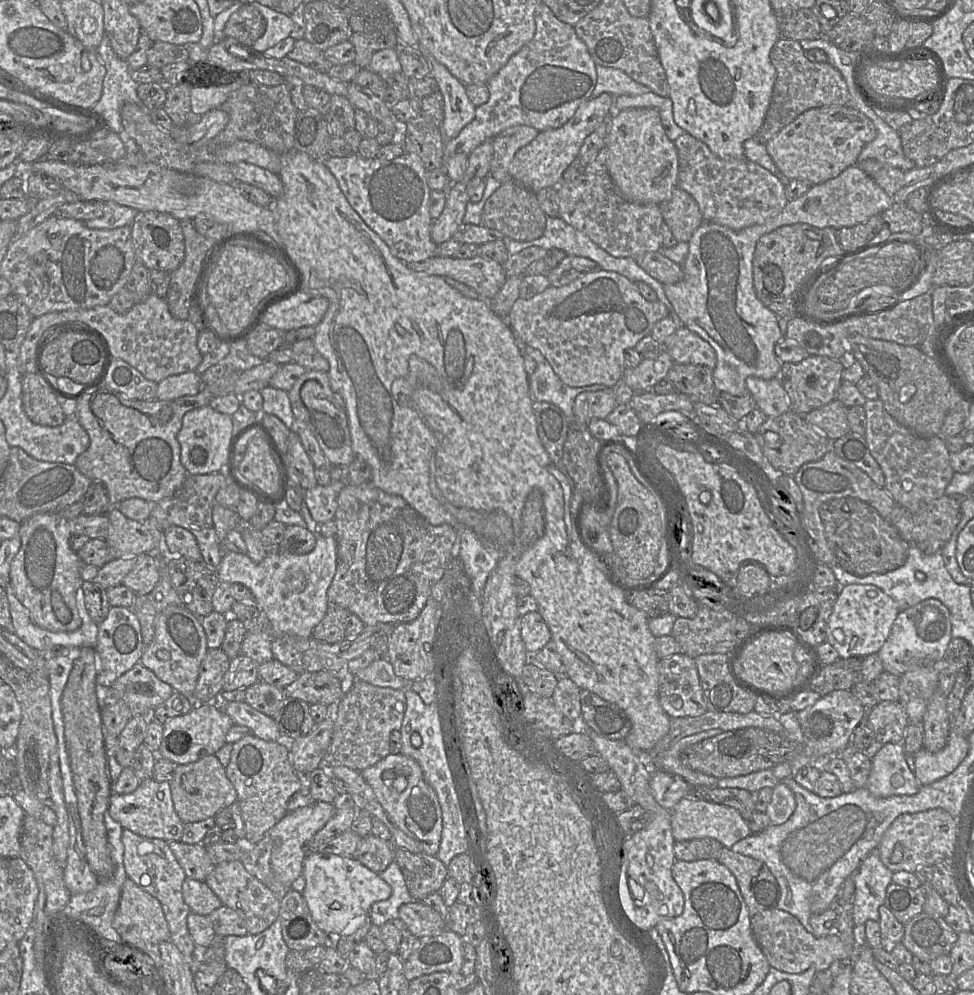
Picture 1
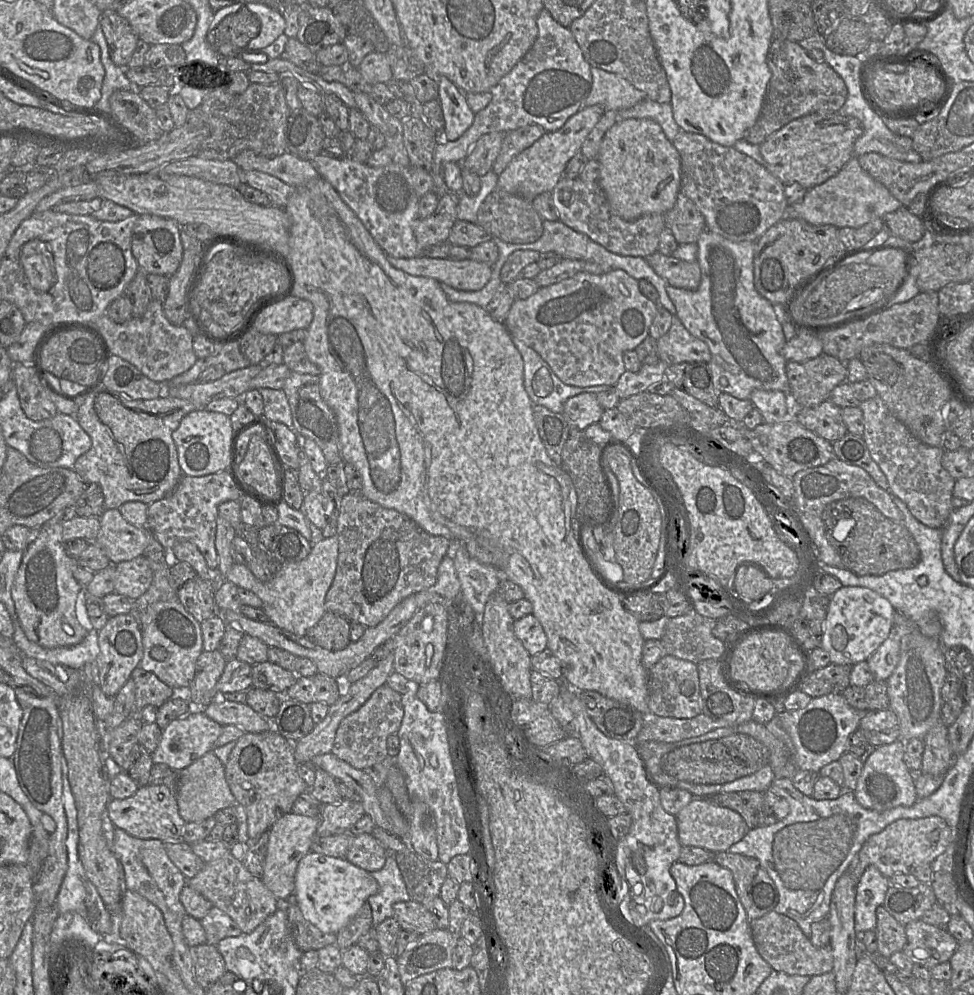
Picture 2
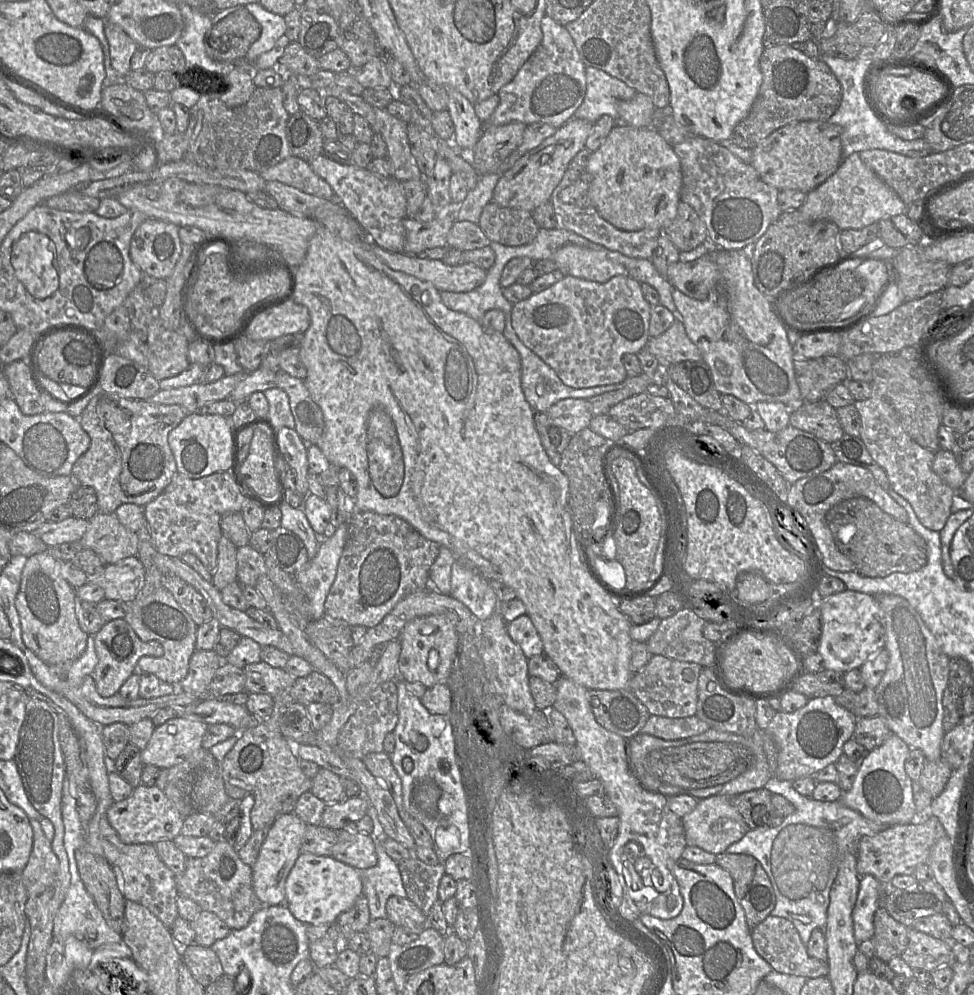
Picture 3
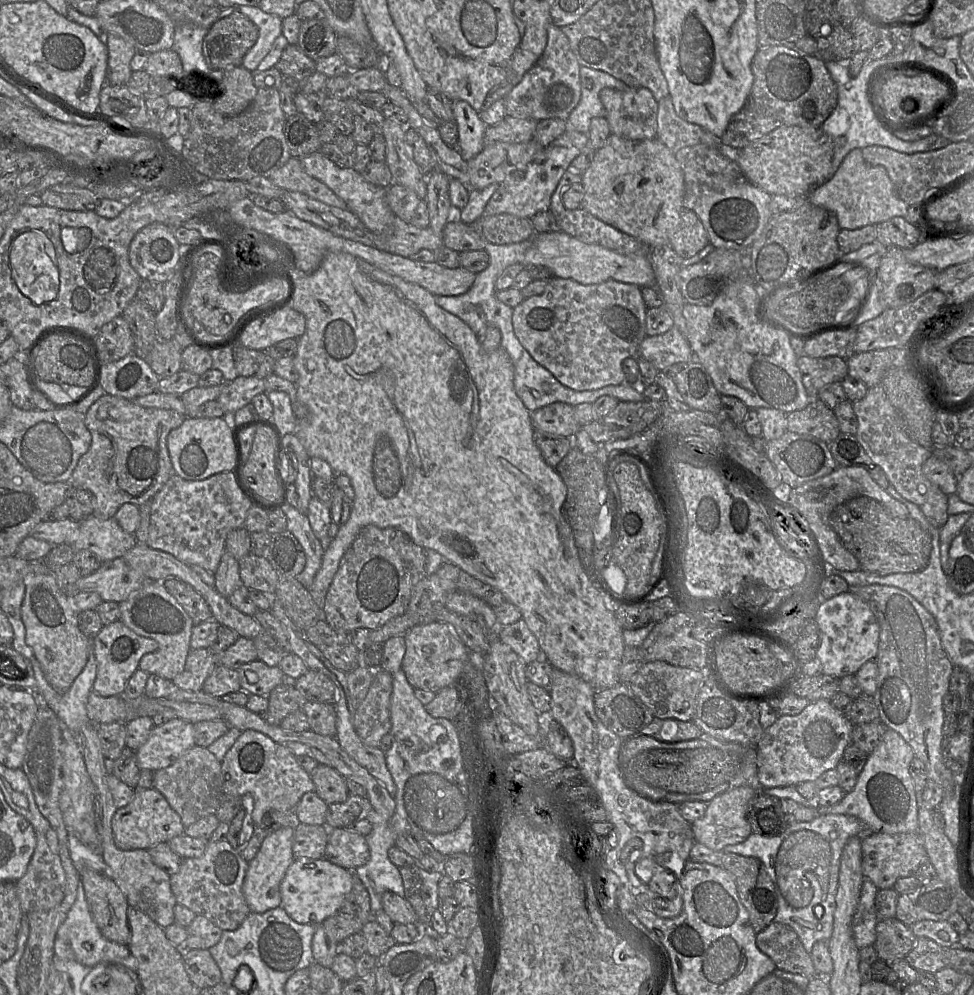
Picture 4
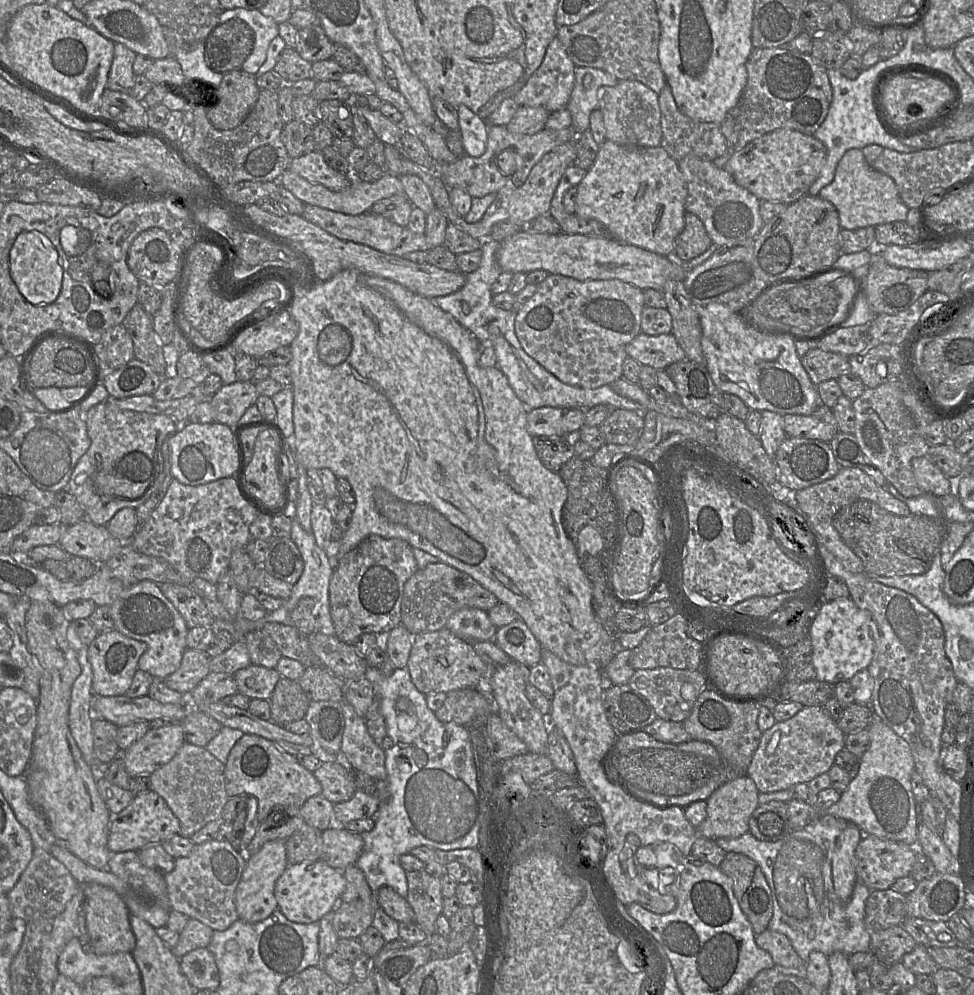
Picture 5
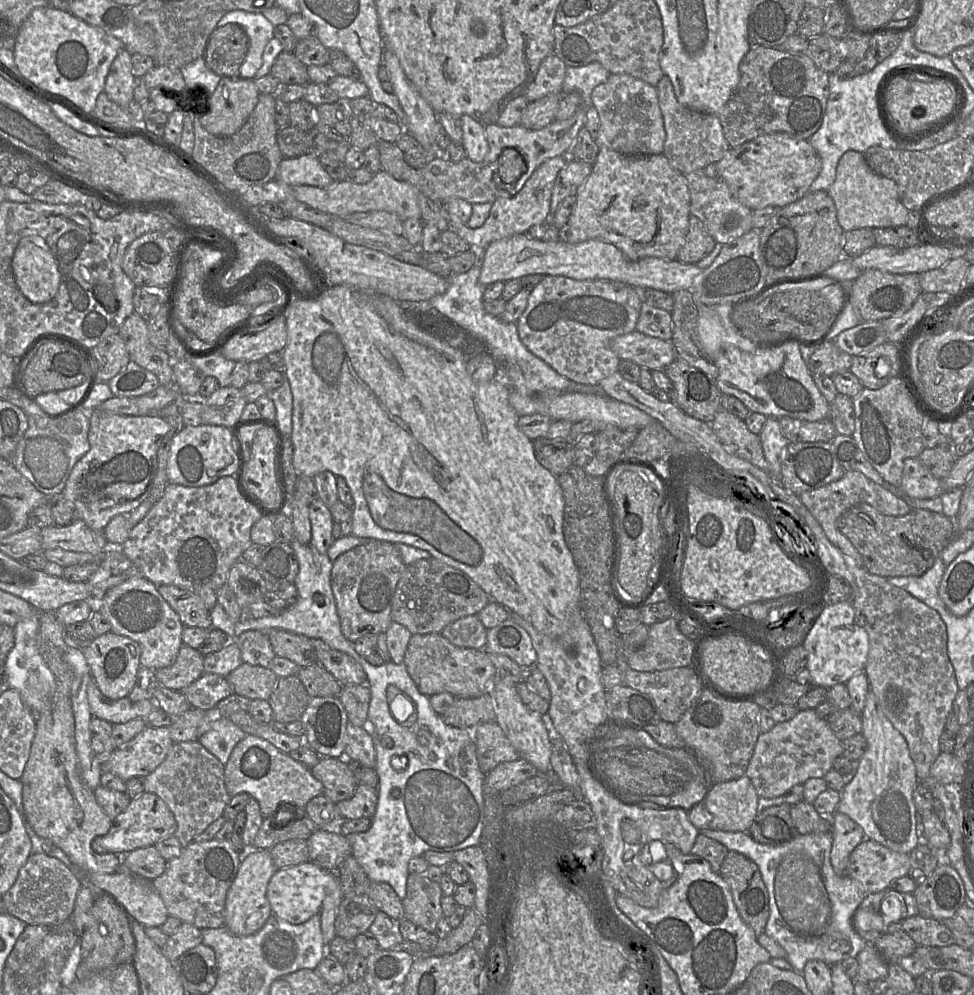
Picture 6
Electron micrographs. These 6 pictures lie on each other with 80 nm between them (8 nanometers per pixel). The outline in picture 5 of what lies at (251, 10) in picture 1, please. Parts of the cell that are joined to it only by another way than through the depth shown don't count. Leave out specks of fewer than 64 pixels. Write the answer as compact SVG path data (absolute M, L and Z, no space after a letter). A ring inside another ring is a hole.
M240 18L219 23L204 42L204 60L217 73L242 70L242 65L253 50L255 33Z

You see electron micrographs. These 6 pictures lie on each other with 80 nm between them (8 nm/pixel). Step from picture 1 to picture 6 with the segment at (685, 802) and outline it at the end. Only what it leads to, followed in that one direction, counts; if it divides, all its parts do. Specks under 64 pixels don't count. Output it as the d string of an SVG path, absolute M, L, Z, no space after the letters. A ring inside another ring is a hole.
M746 775L713 784L703 802L712 815L712 829L747 832L758 813L759 798Z

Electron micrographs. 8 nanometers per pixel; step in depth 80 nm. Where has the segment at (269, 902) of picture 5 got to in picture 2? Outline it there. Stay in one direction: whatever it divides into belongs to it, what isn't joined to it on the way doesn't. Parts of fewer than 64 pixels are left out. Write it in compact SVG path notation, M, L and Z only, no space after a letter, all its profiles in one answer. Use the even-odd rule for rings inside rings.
M291 811L280 817L269 829L270 837L261 880L279 901L293 899L298 863L311 851L319 823L320 817L299 815Z

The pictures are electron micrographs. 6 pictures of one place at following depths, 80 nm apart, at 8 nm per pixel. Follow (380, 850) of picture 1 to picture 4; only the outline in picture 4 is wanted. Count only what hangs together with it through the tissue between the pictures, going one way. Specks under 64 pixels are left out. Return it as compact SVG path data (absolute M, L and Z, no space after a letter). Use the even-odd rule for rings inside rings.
M349 828L330 829L324 858L354 872L370 859L366 836Z

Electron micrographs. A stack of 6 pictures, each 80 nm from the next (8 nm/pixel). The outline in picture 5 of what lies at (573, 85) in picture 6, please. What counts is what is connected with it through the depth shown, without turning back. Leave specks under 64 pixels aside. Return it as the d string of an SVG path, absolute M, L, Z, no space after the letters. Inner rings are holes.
M594 67L574 69L574 87L566 108L572 117L572 127L577 134L589 129L590 114L599 109L597 90L601 86L615 86L619 80L608 72Z

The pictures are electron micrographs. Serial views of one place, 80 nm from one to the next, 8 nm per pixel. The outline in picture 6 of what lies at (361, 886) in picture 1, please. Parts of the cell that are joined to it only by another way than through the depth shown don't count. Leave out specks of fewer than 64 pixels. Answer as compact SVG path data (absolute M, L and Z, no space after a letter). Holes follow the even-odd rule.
M311 861L277 869L267 887L267 898L273 915L294 925L302 924L313 915L320 914L323 900L328 893L330 879L336 873L323 869Z

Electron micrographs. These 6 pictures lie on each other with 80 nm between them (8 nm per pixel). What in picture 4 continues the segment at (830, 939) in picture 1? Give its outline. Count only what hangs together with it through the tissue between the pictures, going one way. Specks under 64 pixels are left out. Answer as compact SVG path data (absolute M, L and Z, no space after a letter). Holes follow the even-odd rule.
M773 921L756 933L755 943L777 969L807 978L818 976L810 954L803 947L796 932L788 925Z

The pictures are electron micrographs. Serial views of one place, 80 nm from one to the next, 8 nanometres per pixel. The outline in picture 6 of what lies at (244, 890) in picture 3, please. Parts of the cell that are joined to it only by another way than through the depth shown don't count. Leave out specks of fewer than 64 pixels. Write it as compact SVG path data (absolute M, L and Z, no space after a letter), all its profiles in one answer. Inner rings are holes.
M216 838L207 841L192 841L178 857L167 861L164 872L152 880L163 899L169 916L179 918L199 929L225 926L224 909L226 895L243 856L234 851L229 841Z

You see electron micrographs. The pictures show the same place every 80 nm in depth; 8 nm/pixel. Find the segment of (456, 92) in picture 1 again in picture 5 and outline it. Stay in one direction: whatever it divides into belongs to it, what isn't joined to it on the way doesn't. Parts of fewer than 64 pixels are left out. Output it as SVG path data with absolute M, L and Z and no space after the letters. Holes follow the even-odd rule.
M459 105L457 111L464 152L471 157L480 157L486 149L489 124L465 105Z

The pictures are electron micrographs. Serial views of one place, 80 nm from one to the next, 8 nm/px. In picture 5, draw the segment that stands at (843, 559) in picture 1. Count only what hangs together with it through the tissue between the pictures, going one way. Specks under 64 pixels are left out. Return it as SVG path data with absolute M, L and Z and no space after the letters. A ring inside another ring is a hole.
M868 500L842 507L832 519L844 543L862 560L865 573L879 576L921 575L926 573L947 534L944 518L923 515L897 516Z

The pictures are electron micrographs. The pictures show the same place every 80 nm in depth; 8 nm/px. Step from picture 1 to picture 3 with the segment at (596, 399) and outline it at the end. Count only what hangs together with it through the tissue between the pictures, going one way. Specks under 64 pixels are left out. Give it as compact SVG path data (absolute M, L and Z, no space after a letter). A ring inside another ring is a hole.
M583 398L562 399L544 413L547 413L557 425L568 430L572 435L587 428L593 417L587 407L587 399Z

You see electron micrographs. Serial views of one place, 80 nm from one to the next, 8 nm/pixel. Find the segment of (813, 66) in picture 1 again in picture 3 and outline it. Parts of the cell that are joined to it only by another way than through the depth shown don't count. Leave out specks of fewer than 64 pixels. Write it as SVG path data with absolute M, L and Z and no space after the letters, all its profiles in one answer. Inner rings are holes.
M792 45L766 47L760 58L763 80L747 114L734 128L730 143L752 149L775 130L793 122L827 121L842 98L841 84L820 59L813 59Z

